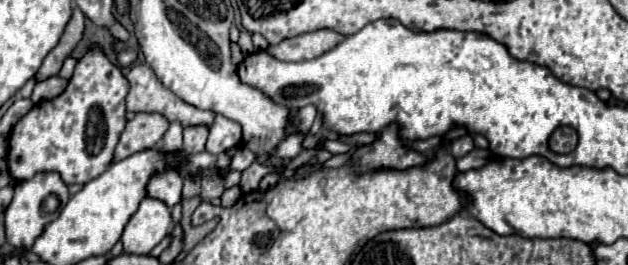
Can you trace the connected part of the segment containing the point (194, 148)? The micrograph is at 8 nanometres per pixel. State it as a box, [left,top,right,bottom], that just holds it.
[183,125,209,155]

